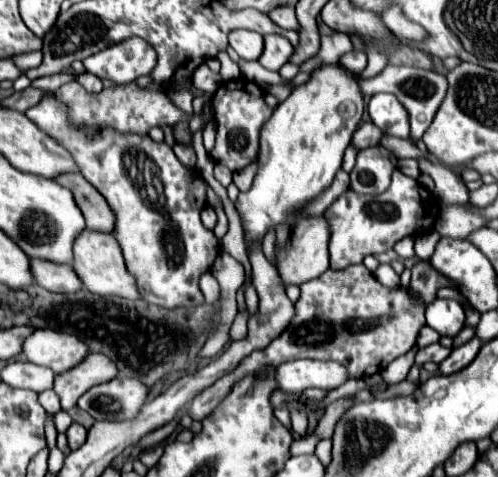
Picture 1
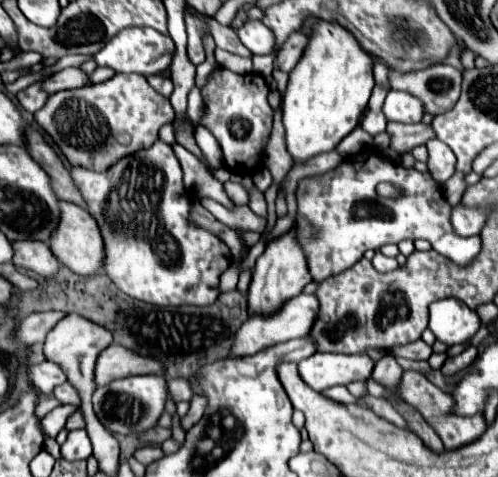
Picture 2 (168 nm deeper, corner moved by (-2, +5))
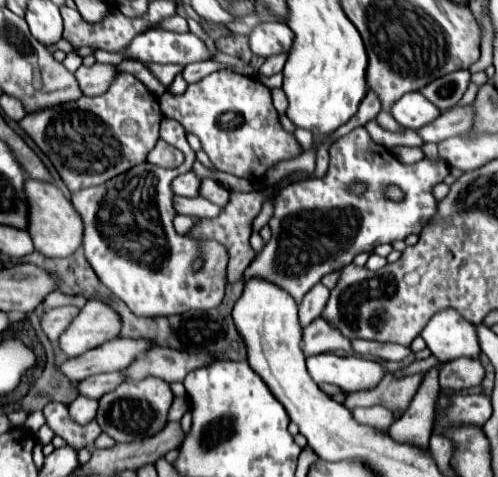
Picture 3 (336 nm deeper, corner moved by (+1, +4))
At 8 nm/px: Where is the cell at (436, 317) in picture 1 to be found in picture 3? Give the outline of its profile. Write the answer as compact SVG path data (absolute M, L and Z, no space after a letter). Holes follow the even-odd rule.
M452 308L434 314L420 336L440 362L450 362L460 356L478 358L480 354L474 324L464 320L464 316Z

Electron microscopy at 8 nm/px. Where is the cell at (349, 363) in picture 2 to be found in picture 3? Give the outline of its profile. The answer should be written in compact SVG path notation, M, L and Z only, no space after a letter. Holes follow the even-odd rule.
M330 352L306 358L306 368L316 384L334 384L344 392L374 388L384 376L384 368L374 360L360 356L336 356Z

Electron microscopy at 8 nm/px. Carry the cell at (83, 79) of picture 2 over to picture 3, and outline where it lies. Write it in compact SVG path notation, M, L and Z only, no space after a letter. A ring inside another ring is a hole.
M94 64L94 66L80 66L74 72L78 86L82 90L82 94L86 96L98 96L102 92L106 92L106 88L110 86L110 82L116 76L116 68L108 66L108 64Z

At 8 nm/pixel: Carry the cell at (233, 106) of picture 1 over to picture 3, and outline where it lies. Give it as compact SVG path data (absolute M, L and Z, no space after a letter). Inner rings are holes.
M230 70L208 74L200 82L190 84L182 96L164 92L160 96L160 106L166 118L178 120L186 132L200 138L204 152L220 172L246 180L260 180L272 164L302 152L296 138L280 126L270 90L258 80Z

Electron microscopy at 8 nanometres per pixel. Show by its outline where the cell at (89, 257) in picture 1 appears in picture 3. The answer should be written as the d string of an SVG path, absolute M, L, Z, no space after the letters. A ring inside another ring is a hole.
M28 178L26 180L26 194L30 204L30 226L28 232L34 240L38 252L48 258L68 258L72 256L84 240L84 224L72 202L54 186L46 182L38 182Z

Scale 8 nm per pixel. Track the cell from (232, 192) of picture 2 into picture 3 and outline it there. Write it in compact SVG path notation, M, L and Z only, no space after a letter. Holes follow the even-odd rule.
M204 178L204 182L202 182L202 198L210 200L210 202L214 202L218 206L224 206L224 204L228 204L230 190L224 188L222 184L218 184L212 178Z

